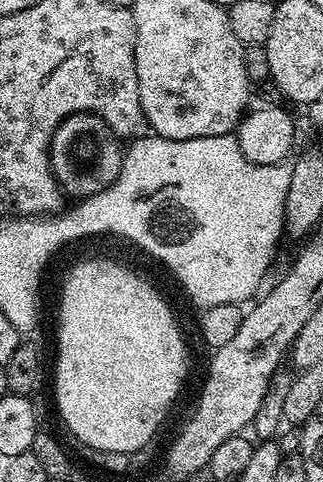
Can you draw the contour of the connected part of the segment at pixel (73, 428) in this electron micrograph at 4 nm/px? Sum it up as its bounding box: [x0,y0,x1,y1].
[52,261,186,454]

